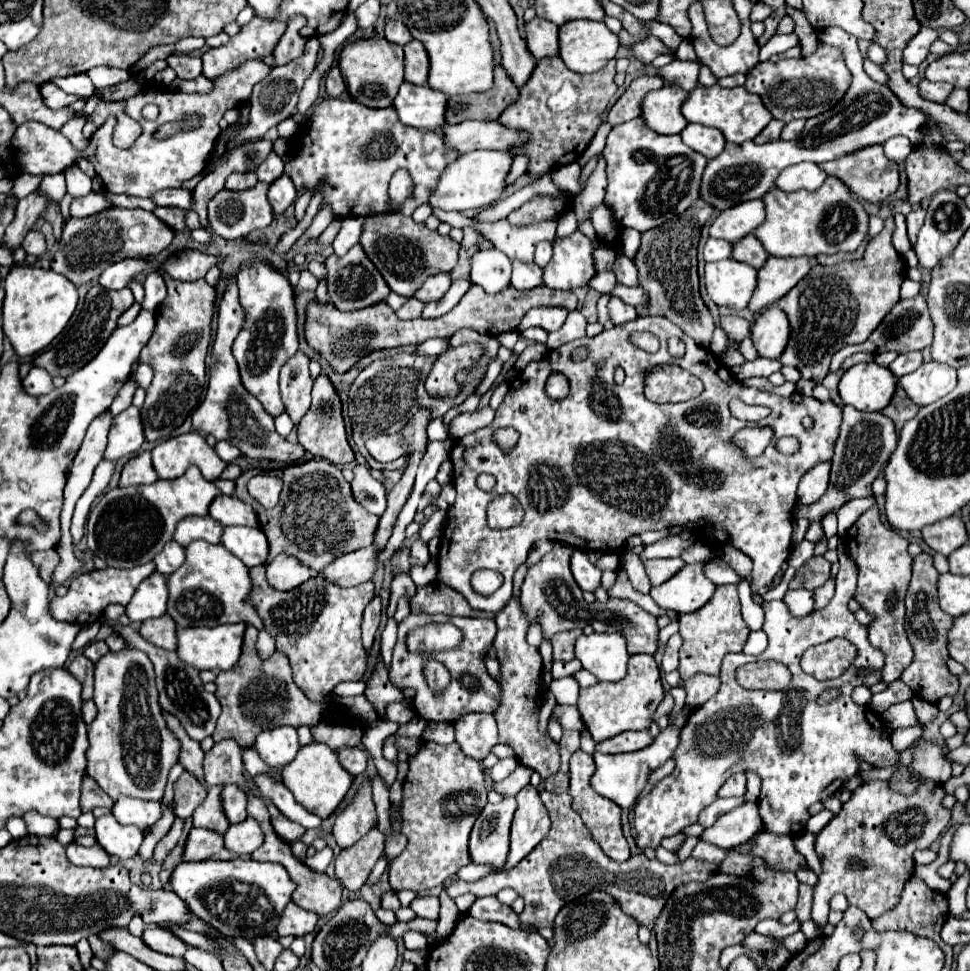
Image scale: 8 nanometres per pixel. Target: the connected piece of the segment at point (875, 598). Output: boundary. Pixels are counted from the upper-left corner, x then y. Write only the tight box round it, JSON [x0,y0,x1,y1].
[844,505,912,685]

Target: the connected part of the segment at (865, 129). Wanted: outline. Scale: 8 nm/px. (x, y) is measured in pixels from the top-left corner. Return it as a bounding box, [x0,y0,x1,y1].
[702,27,946,211]

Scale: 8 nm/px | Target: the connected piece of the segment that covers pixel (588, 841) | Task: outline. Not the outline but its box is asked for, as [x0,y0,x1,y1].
[444,791,718,929]

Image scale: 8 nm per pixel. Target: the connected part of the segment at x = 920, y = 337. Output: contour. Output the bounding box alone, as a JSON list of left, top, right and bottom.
[832,295,934,371]

